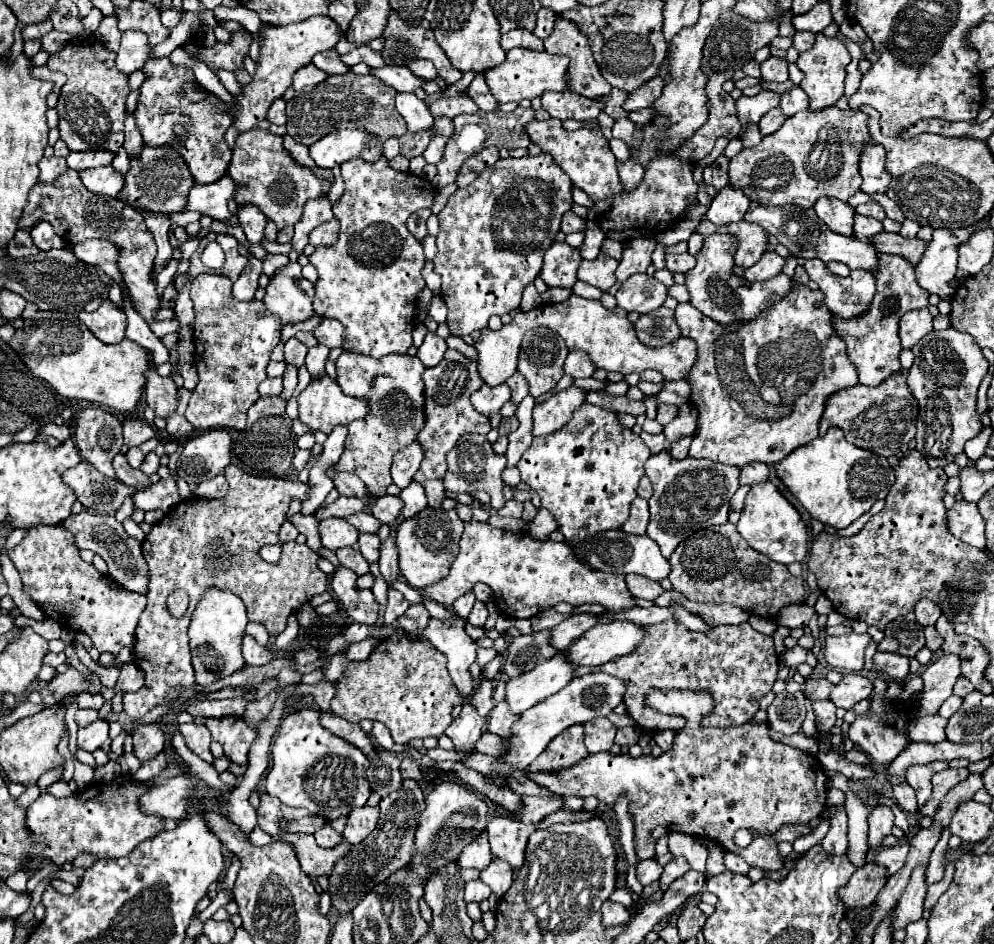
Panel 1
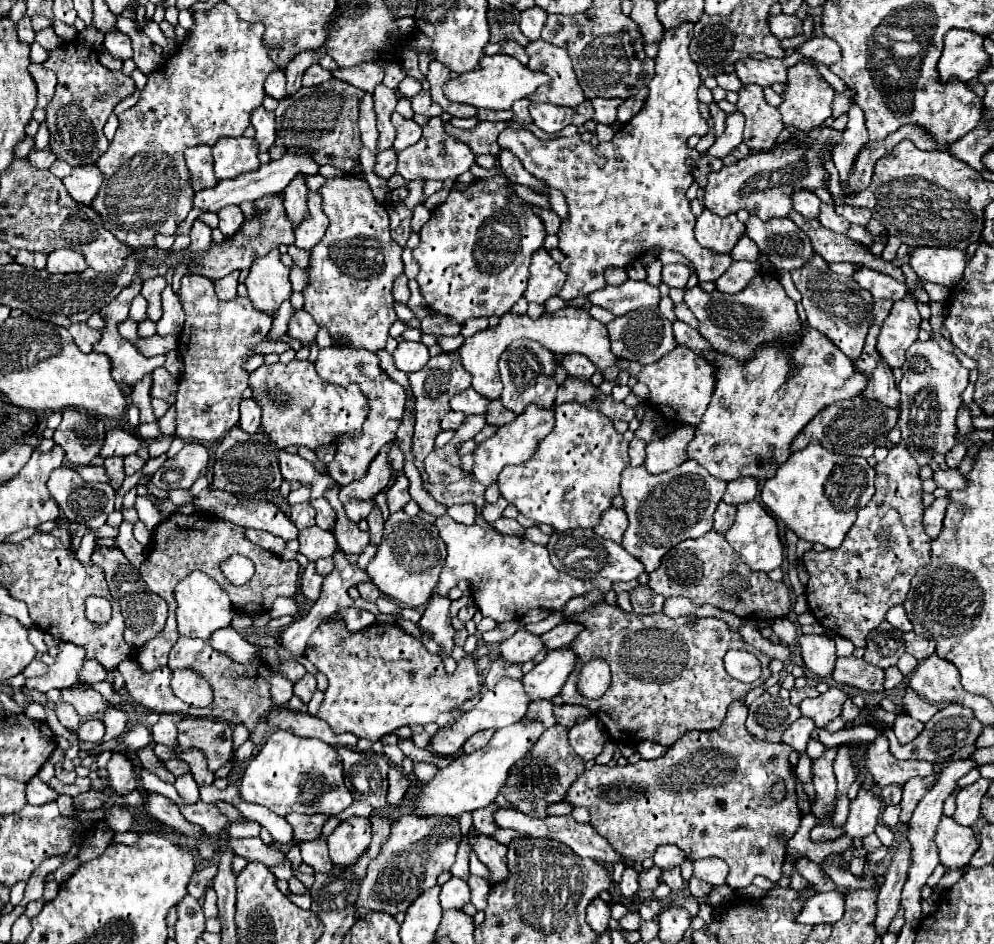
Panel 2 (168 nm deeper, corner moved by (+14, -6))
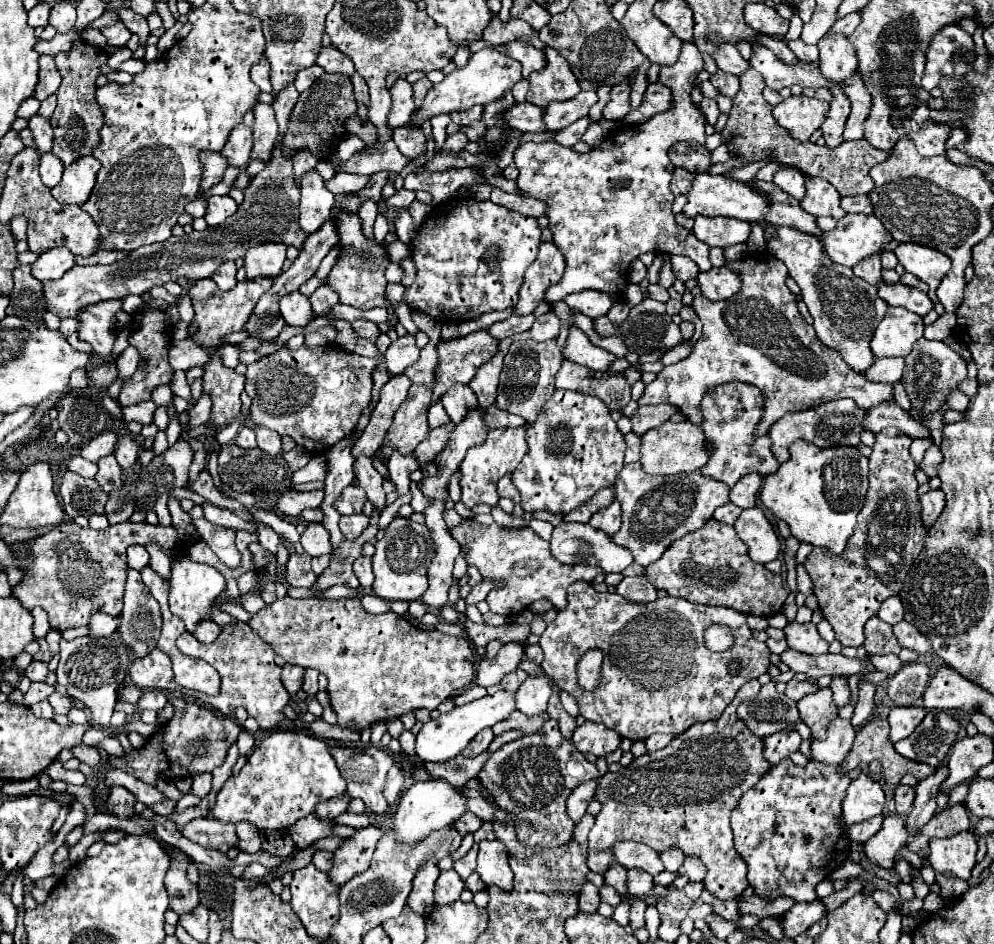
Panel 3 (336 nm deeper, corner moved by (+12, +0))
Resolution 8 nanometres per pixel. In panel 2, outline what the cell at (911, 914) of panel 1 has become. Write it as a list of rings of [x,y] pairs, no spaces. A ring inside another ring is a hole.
[[[958,759],[958,761],[952,761],[938,777],[936,785],[922,797],[922,801],[918,803],[912,819],[910,819],[910,833],[908,833],[908,841],[912,845],[912,855],[910,855],[910,867],[908,867],[908,879],[906,879],[906,885],[902,889],[902,899],[900,899],[900,905],[904,909],[904,919],[906,923],[916,923],[920,921],[920,915],[922,915],[922,907],[920,907],[920,889],[922,885],[926,883],[926,879],[932,875],[932,871],[936,869],[936,865],[940,863],[938,859],[938,851],[934,847],[934,831],[942,819],[942,803],[948,795],[952,795],[958,779],[962,775],[966,775],[974,765],[974,761],[970,759]]]

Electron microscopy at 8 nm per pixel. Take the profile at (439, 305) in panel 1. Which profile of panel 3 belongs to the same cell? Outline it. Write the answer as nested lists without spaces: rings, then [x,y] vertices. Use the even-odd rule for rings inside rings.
[[[388,283],[386,285],[386,295],[388,295],[388,299],[390,299],[392,305],[400,303],[402,295],[404,295],[404,285],[402,283]]]

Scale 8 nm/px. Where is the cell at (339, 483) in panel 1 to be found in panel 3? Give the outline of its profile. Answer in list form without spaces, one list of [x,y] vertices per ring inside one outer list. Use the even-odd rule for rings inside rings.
[[[254,425],[252,427],[254,433],[256,433],[256,443],[258,447],[268,453],[268,455],[280,455],[282,451],[282,443],[280,443],[280,435],[270,431],[270,429],[264,429],[262,425]]]

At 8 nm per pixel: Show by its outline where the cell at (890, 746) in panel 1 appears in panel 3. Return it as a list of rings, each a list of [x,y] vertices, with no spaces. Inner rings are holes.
[[[832,677],[830,689],[834,693],[834,701],[838,707],[842,707],[850,701],[850,687],[848,687],[848,681],[844,677]]]

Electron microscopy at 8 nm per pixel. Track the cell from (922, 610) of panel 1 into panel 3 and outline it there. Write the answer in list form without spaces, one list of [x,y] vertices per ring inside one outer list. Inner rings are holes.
[[[888,597],[880,611],[878,611],[878,617],[890,625],[896,625],[904,619],[904,609],[902,609],[902,603],[900,603],[900,597]]]

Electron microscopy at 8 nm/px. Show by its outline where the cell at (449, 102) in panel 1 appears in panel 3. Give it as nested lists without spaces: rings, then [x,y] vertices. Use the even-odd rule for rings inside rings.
[[[422,77],[422,79],[418,79],[414,85],[414,99],[416,99],[416,107],[420,107],[422,105],[422,101],[424,101],[424,97],[426,97],[426,93],[428,93],[428,89],[432,87],[432,81],[428,79],[428,77]]]

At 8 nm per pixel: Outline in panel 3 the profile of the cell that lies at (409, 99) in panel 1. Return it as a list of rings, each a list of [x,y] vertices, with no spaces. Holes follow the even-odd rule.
[[[398,127],[392,133],[394,143],[398,145],[400,153],[408,159],[418,159],[420,155],[426,153],[426,137],[422,133],[422,129],[406,129],[406,127]]]

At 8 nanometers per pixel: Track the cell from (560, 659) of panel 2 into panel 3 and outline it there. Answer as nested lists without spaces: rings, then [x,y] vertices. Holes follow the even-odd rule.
[[[528,677],[516,691],[516,711],[530,717],[544,713],[550,695],[552,685],[548,677]]]

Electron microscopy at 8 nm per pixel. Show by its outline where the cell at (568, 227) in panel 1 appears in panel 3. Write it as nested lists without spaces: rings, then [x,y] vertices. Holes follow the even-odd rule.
[[[492,187],[492,195],[490,195],[490,201],[496,203],[496,205],[502,205],[506,209],[512,209],[512,211],[518,211],[522,215],[530,215],[530,217],[538,217],[538,215],[544,215],[546,211],[546,203],[538,201],[538,199],[530,199],[530,197],[518,197],[518,195],[510,195],[510,193],[504,193],[502,189],[498,187]]]

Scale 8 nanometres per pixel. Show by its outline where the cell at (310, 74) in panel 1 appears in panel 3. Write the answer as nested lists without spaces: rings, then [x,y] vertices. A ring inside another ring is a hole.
[[[262,57],[258,61],[258,65],[252,67],[252,81],[266,93],[272,93],[272,85],[270,85],[270,63]]]

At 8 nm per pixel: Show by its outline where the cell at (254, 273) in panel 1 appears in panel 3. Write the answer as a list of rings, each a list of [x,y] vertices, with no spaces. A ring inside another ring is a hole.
[[[224,261],[216,273],[212,275],[212,279],[216,281],[216,285],[222,289],[222,291],[230,291],[234,285],[236,285],[236,265],[234,261]]]

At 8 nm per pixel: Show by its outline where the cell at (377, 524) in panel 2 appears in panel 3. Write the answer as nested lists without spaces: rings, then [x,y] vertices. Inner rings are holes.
[[[358,457],[354,463],[354,473],[358,479],[358,485],[366,491],[368,501],[382,511],[384,509],[384,489],[382,489],[382,475],[372,467],[372,459],[370,457]]]

